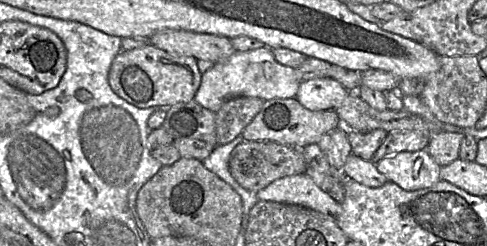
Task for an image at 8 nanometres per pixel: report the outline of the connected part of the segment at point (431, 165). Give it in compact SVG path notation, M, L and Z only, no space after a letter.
M427 150L399 152L384 157L376 167L388 181L405 191L429 188L441 180L441 167Z

